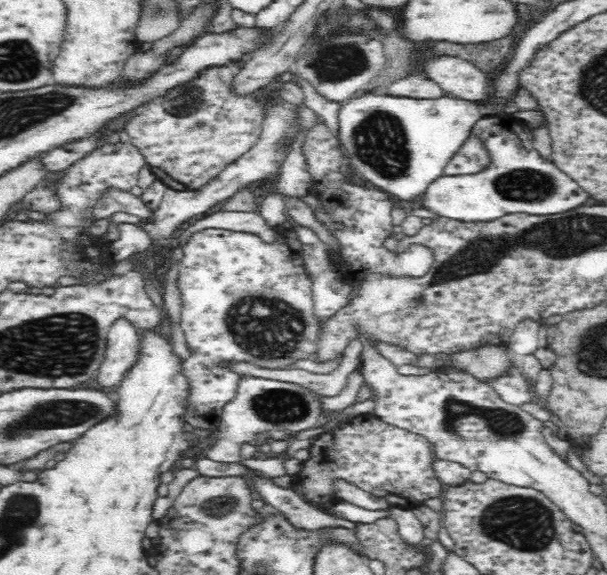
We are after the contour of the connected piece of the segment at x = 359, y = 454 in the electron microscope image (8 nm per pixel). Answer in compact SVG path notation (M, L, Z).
M358 414L344 419L326 433L320 433L312 441L308 449L308 459L301 462L298 473L293 475L292 493L299 495L306 503L314 509L321 510L328 516L340 517L334 509L338 483L354 485L372 495L386 498L392 506L399 506L412 510L422 505L428 499L441 496L442 482L437 478L433 468L433 461L436 459L433 454L432 445L423 436L417 433L402 429L394 424L382 421L378 416Z

